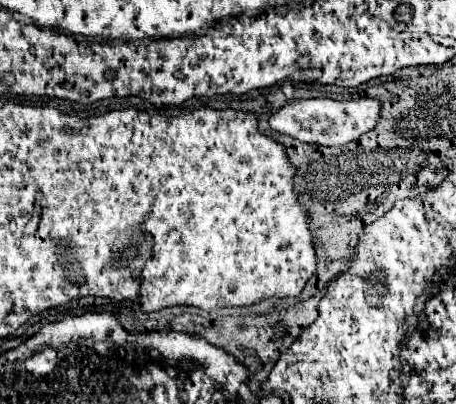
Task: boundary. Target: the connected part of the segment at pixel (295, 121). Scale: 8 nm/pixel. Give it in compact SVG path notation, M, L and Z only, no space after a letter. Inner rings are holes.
M299 99L283 105L269 117L269 127L277 133L289 135L303 143L317 145L345 145L355 141L365 131L375 127L379 119L379 101L377 99L357 99L357 101L333 101L333 99Z

